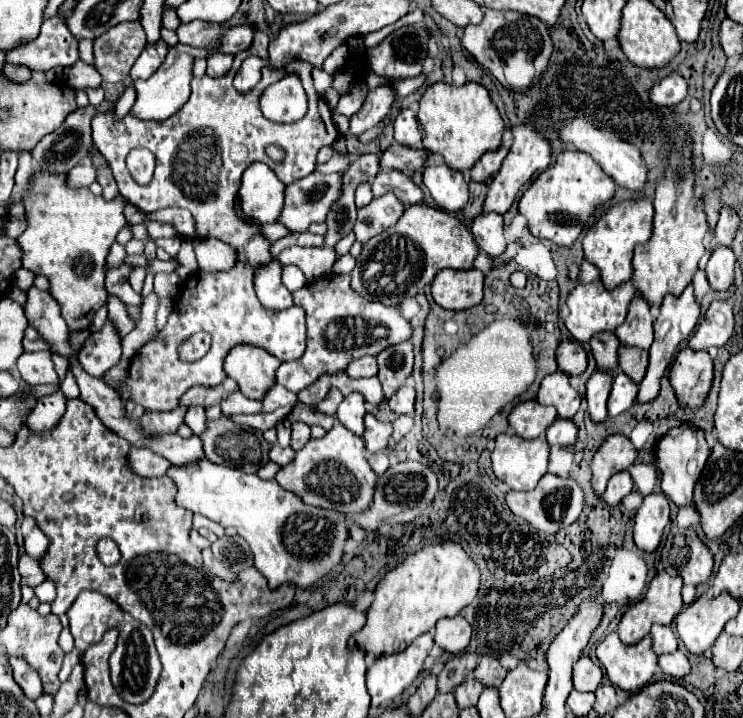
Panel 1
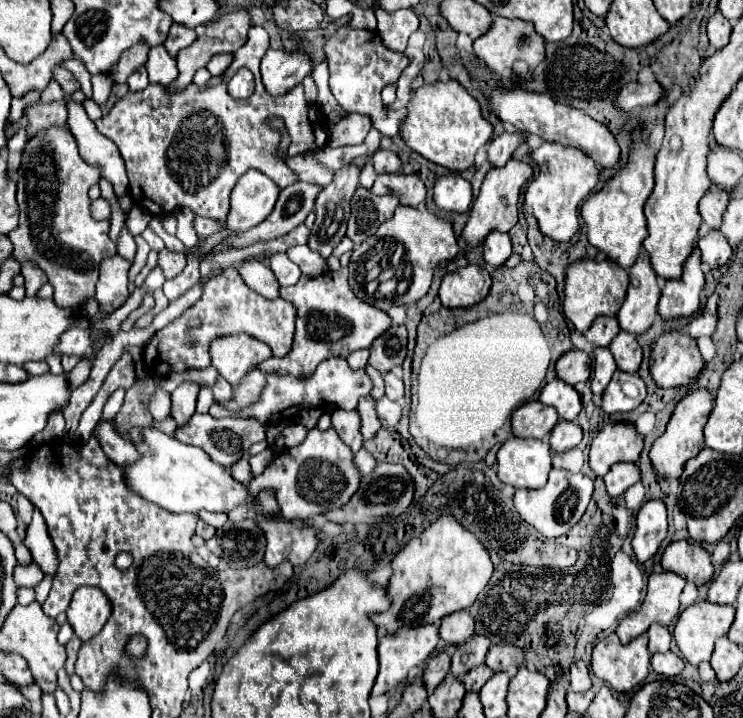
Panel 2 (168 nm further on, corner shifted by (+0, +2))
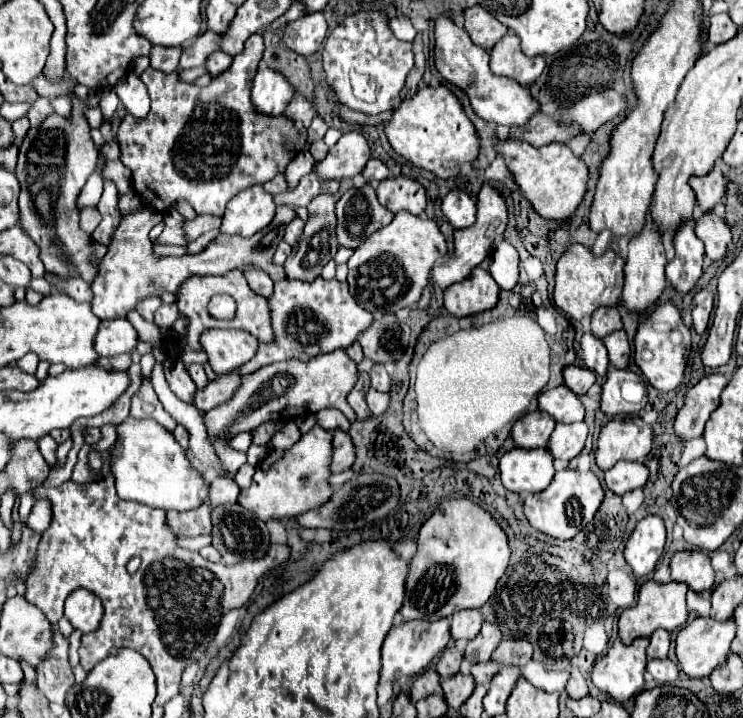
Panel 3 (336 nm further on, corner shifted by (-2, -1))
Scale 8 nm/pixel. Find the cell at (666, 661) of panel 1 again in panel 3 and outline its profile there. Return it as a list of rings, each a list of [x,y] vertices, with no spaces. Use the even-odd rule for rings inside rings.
[[[664,658],[664,660],[648,660],[648,672],[654,676],[658,684],[668,684],[678,678],[678,666]]]

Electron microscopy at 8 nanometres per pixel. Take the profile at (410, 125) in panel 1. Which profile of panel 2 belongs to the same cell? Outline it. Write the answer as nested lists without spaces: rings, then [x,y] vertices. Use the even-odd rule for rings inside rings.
[[[340,27],[326,41],[326,59],[330,67],[330,91],[344,111],[358,111],[372,117],[372,125],[386,137],[400,137],[400,123],[406,119],[406,111],[386,111],[380,101],[380,91],[388,83],[396,83],[402,69],[408,65],[404,53],[394,53],[382,45],[382,39],[374,31],[358,31]]]

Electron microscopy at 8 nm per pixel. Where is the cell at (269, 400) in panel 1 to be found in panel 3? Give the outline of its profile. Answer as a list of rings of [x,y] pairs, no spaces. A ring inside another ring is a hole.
[[[236,372],[218,376],[218,378],[210,380],[206,388],[196,390],[196,394],[194,394],[194,406],[196,406],[200,412],[208,412],[208,410],[212,410],[214,406],[230,400],[232,394],[234,394],[234,390],[236,390],[238,386],[240,386],[240,376],[238,376]]]

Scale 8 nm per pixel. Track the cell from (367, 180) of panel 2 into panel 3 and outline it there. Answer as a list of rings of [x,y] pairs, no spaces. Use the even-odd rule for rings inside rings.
[[[346,132],[334,148],[328,150],[322,162],[314,162],[314,172],[320,180],[342,180],[352,178],[362,172],[370,158],[368,142],[358,132]]]

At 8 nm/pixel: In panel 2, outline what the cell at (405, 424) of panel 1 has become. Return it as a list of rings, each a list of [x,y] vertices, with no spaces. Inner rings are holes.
[[[386,397],[378,401],[376,411],[378,411],[378,417],[380,417],[384,429],[394,427],[394,425],[400,421],[400,417],[402,417],[402,407],[400,407],[400,403],[390,401],[390,399],[386,399]]]

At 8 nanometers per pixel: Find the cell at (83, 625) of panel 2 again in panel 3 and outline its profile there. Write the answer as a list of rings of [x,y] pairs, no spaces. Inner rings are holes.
[[[78,588],[66,598],[66,618],[72,622],[74,628],[86,632],[92,632],[100,626],[100,620],[104,616],[104,608],[100,604],[100,598],[92,592]]]

